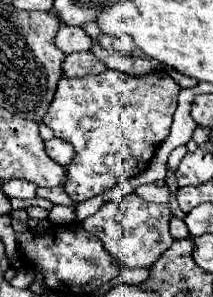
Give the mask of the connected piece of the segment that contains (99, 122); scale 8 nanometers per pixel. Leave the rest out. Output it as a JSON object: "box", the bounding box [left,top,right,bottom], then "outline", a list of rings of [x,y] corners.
{"box":[44,69,180,201],"outline":[[[108,69],[102,75],[86,75],[86,77],[62,77],[58,83],[58,91],[54,101],[50,103],[48,113],[44,115],[44,123],[56,133],[56,137],[72,143],[74,159],[66,167],[66,183],[62,185],[64,191],[76,201],[86,201],[106,189],[118,185],[124,179],[130,179],[138,173],[144,173],[150,165],[160,143],[170,133],[172,115],[176,111],[180,85],[164,71],[154,69],[148,75],[126,75],[116,69]]]}

